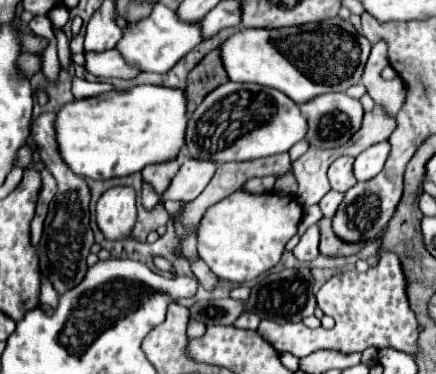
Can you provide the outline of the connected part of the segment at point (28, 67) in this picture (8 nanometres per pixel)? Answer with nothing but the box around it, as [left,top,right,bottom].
[18,52,42,78]

